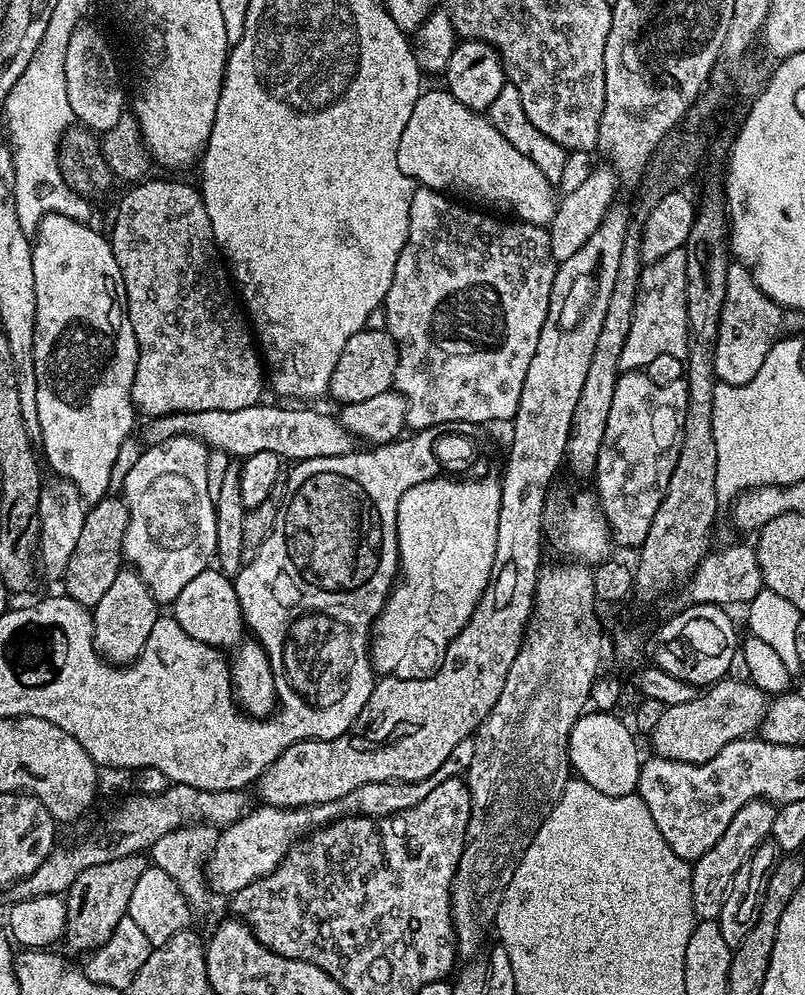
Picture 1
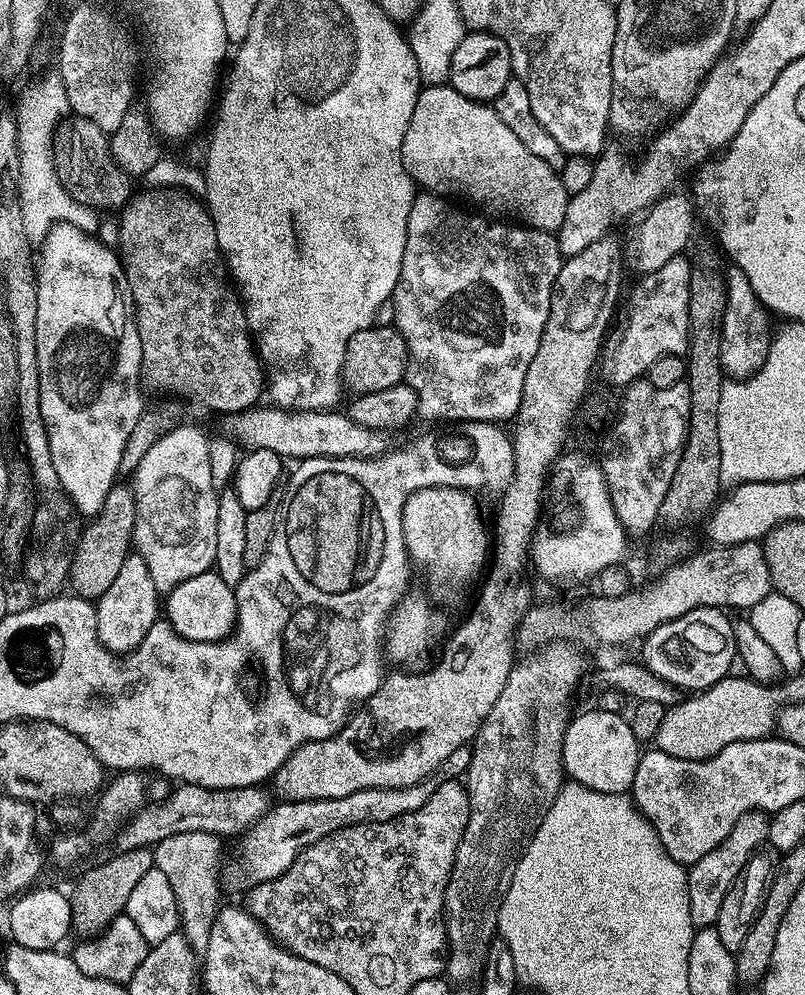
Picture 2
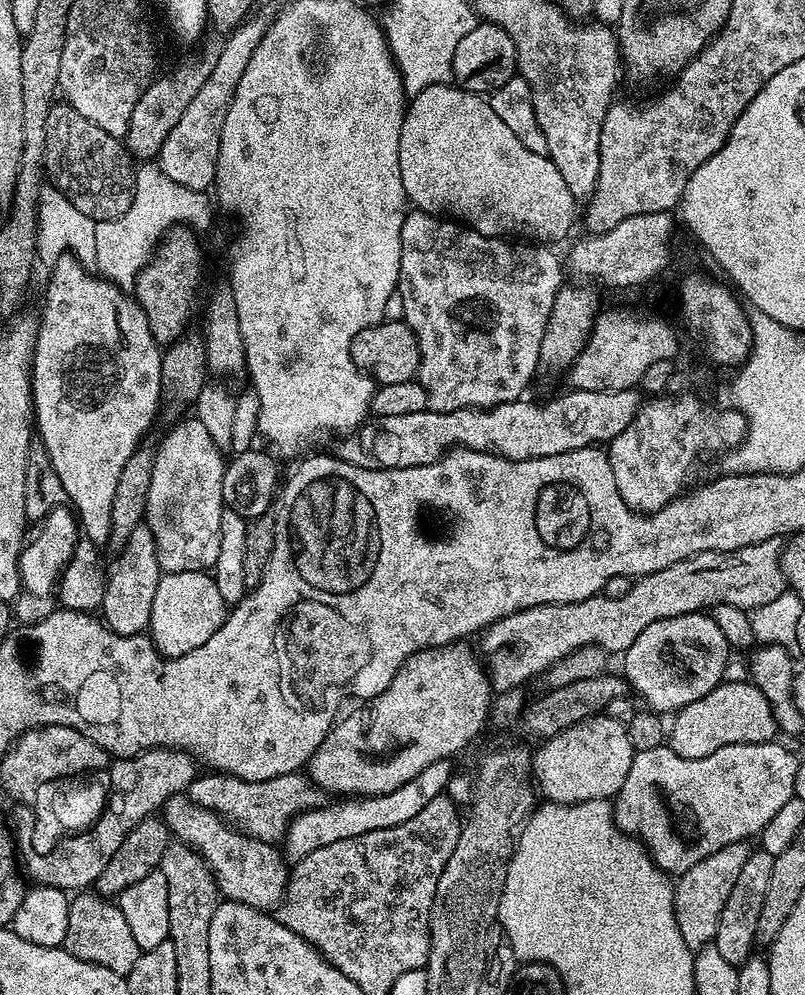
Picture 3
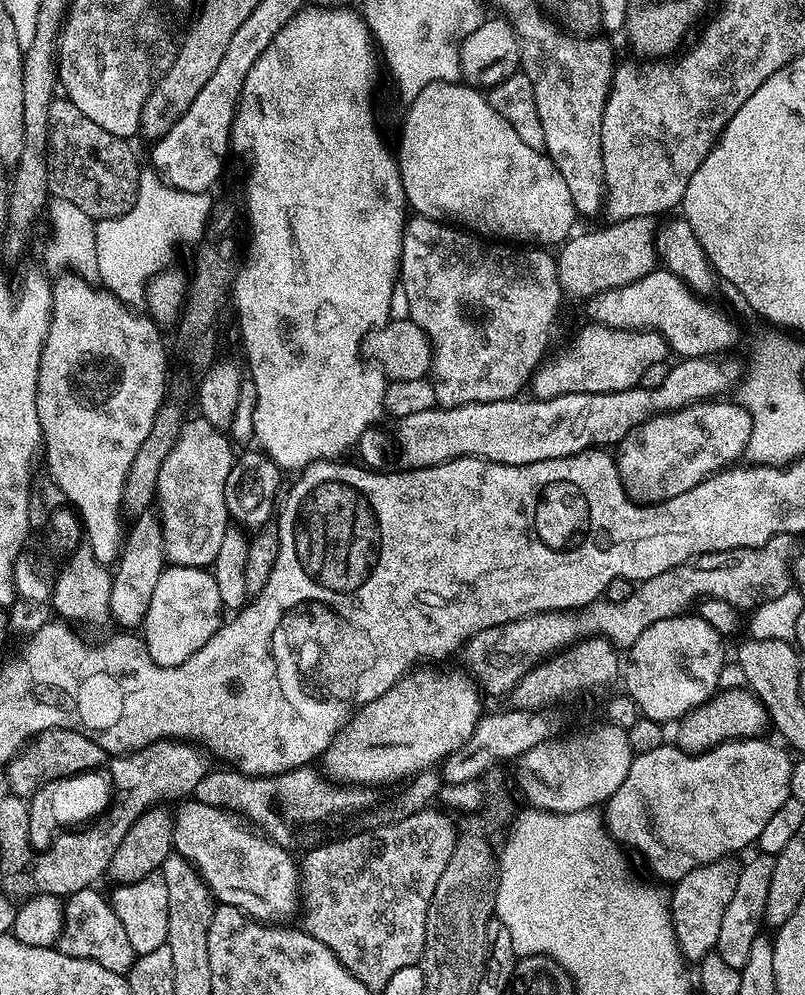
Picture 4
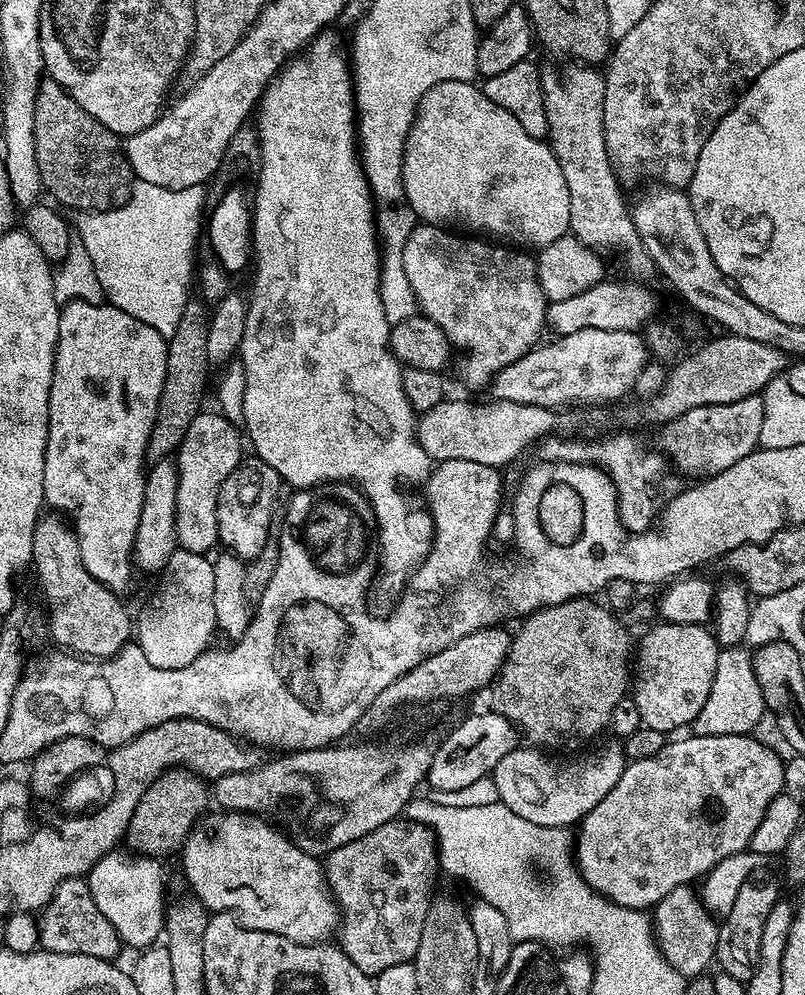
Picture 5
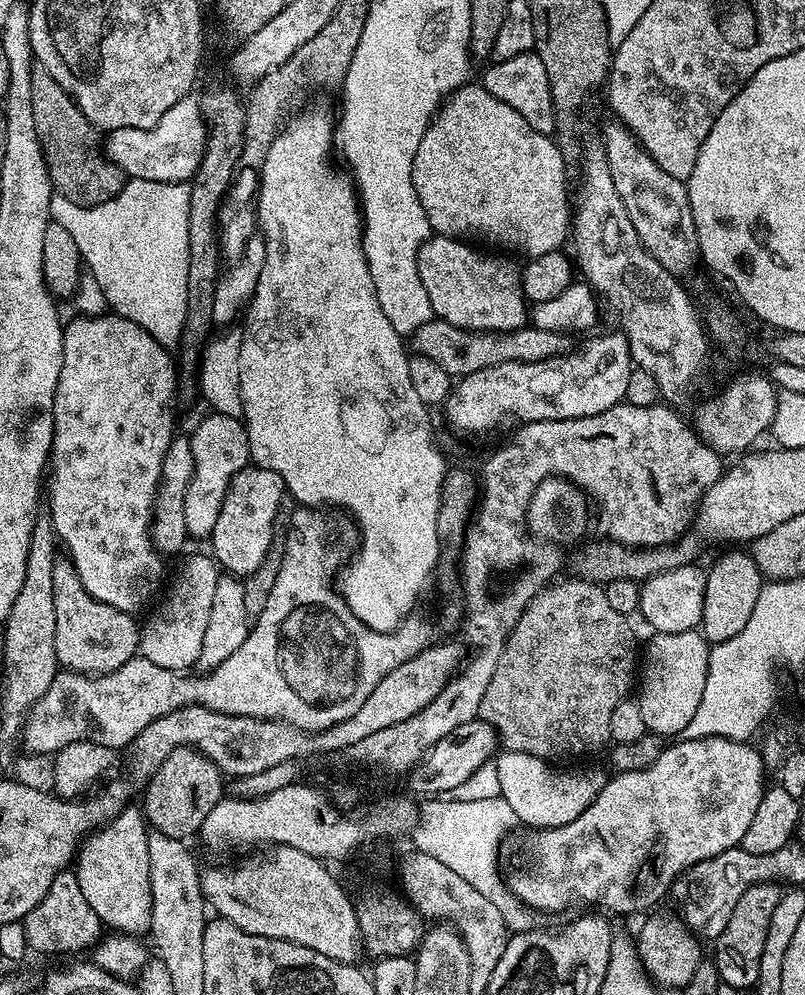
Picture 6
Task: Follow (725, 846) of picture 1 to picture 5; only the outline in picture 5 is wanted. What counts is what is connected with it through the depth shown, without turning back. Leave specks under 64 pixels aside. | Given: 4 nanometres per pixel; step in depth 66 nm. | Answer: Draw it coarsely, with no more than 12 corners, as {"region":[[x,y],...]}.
{"region":[[691,887],[655,904],[660,953],[685,978],[713,967],[720,924]]}

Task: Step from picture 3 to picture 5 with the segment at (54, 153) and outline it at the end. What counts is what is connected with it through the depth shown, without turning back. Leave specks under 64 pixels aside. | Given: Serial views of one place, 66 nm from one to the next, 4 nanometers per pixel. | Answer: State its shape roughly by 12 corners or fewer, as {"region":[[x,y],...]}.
{"region":[[57,80],[40,81],[40,182],[57,205],[132,197],[121,137]]}

